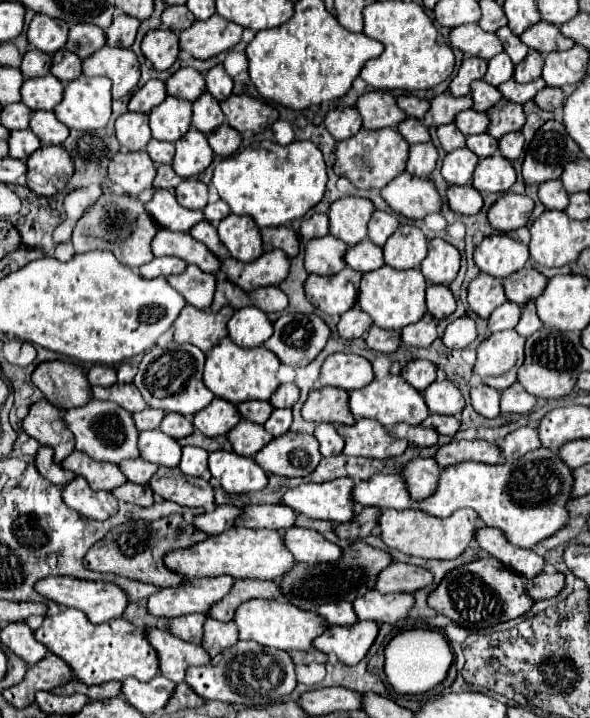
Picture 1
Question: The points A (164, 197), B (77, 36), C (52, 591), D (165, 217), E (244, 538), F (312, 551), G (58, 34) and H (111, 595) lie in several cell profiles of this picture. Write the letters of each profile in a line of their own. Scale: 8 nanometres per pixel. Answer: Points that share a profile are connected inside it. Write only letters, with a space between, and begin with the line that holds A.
A D
B
C H
E
F
G

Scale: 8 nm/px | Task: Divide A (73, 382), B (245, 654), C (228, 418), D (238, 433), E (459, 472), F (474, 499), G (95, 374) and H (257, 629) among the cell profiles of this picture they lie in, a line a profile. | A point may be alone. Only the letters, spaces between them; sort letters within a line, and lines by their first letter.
A
B
C
D
E F
G
H

